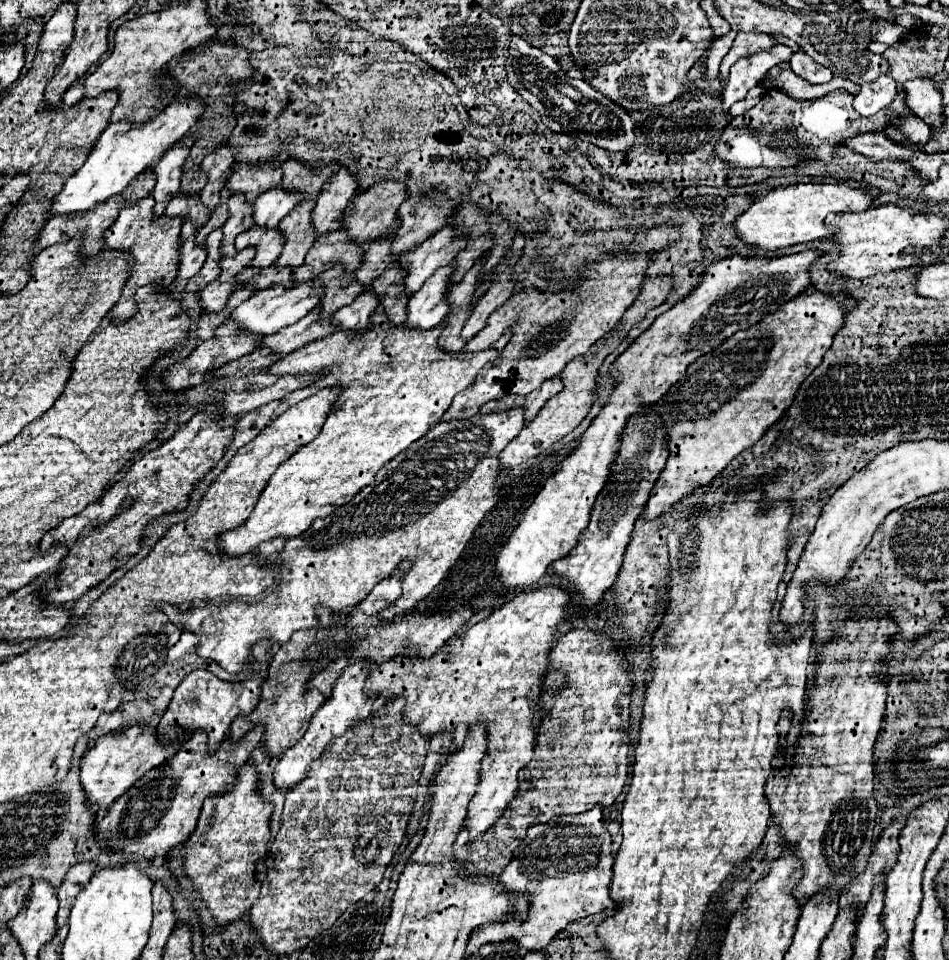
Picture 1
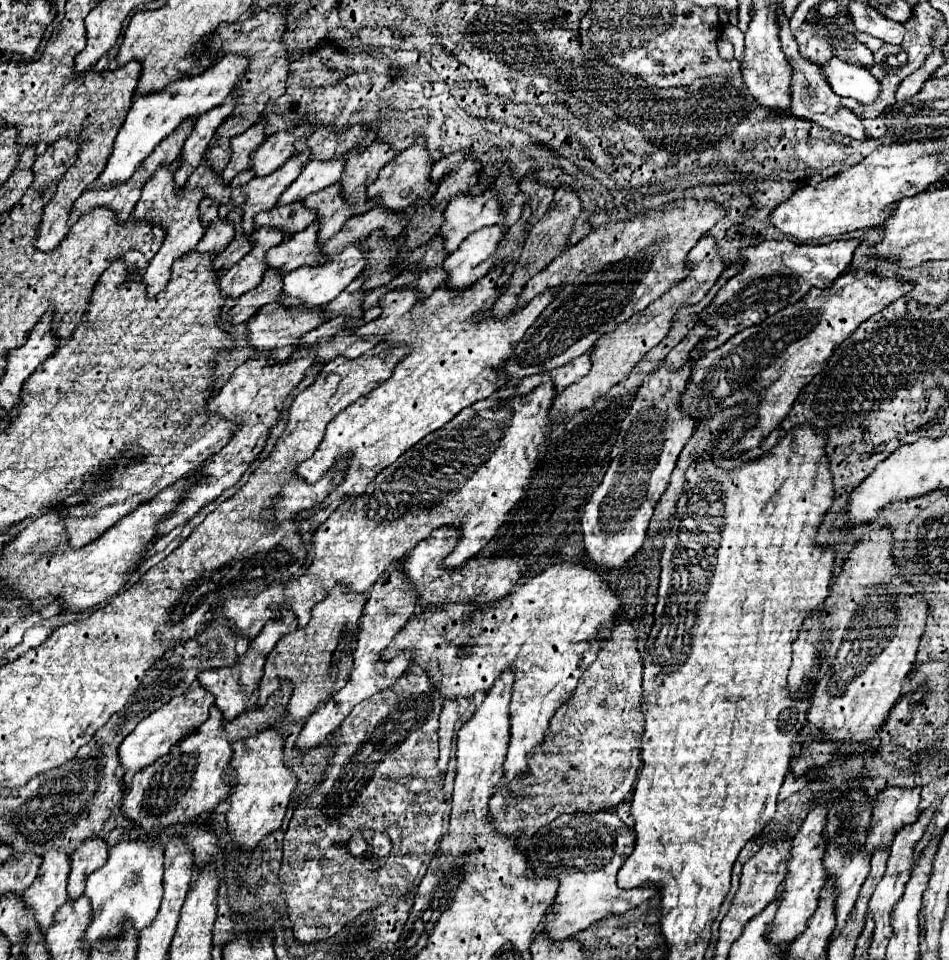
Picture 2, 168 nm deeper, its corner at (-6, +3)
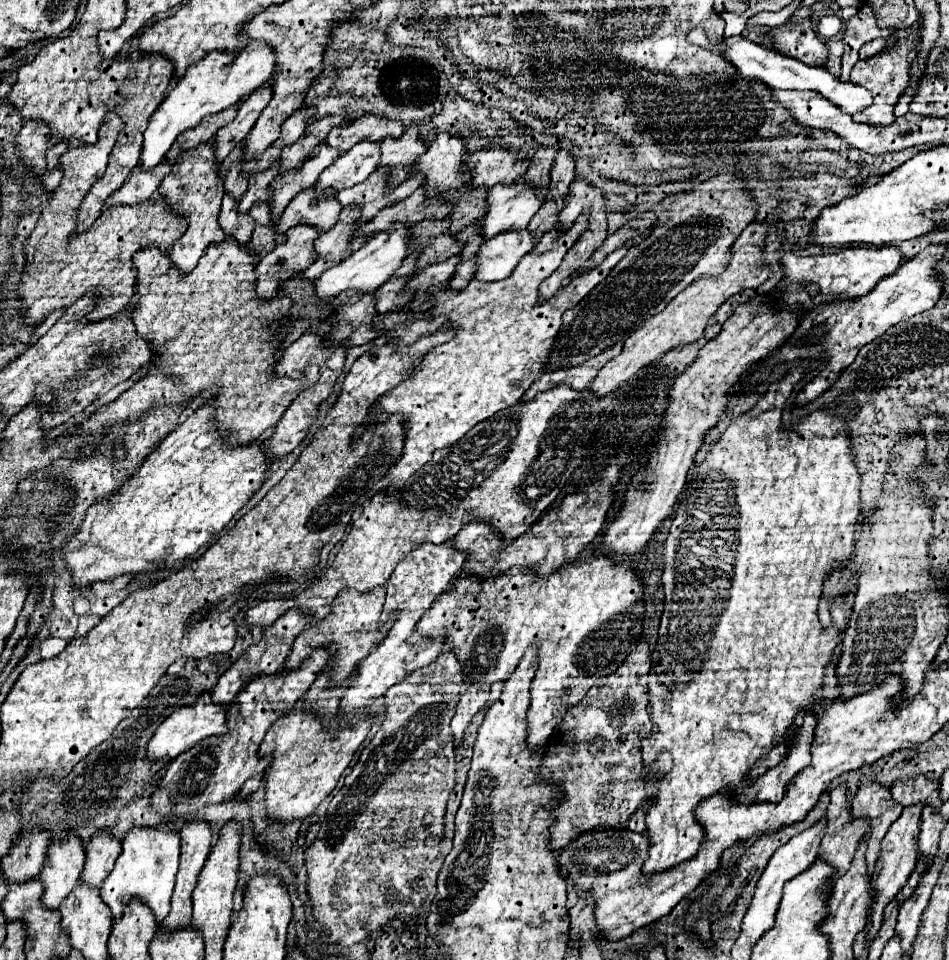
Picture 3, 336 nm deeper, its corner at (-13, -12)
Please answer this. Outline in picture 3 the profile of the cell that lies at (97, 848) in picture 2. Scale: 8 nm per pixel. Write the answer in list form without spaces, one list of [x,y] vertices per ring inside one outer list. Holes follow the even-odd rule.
[[[98,832],[86,844],[86,862],[82,870],[82,884],[98,888],[104,878],[112,872],[116,858],[122,852],[122,844],[116,838],[110,838],[106,832]]]

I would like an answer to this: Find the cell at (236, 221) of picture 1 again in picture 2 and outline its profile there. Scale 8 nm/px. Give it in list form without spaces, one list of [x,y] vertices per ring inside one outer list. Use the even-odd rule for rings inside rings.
[[[305,149],[303,153],[293,155],[281,169],[273,171],[271,175],[265,175],[265,177],[253,177],[243,187],[243,191],[247,193],[247,201],[243,205],[243,229],[247,235],[257,231],[253,217],[259,211],[273,209],[277,205],[281,193],[299,177],[303,163],[307,163],[309,159],[311,159],[311,151]]]

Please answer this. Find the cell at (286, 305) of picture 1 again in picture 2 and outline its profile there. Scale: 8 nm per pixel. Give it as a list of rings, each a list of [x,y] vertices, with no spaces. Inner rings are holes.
[[[359,243],[347,245],[337,257],[327,261],[317,261],[315,265],[303,265],[291,273],[283,275],[283,297],[299,299],[305,305],[327,305],[331,303],[367,265],[367,257],[361,251]]]

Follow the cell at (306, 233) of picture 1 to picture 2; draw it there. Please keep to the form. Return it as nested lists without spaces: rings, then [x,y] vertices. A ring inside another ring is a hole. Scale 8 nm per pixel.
[[[339,183],[333,185],[333,187],[325,187],[325,189],[317,191],[317,193],[311,193],[303,203],[309,209],[317,209],[317,215],[319,215],[317,221],[321,225],[319,243],[329,241],[343,227],[343,223],[349,217],[361,215],[361,213],[375,207],[373,199],[369,199],[365,203],[347,203]]]

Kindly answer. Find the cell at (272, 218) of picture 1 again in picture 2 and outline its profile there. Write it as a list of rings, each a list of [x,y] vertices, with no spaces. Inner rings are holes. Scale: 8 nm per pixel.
[[[337,157],[337,159],[331,159],[331,161],[311,159],[303,167],[301,175],[279,197],[279,205],[293,203],[293,201],[303,201],[307,195],[311,195],[319,189],[325,189],[329,185],[339,183],[343,171],[345,171],[345,157]]]

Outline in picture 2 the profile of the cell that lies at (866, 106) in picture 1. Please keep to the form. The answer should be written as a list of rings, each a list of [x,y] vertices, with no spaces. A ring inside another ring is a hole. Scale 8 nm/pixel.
[[[831,57],[825,65],[819,65],[821,75],[831,85],[833,93],[839,97],[853,97],[865,105],[873,103],[881,93],[881,83],[871,77],[869,69],[845,63]]]

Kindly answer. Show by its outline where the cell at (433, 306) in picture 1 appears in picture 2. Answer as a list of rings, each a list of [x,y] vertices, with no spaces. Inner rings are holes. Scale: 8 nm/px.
[[[503,223],[483,227],[477,233],[471,233],[471,237],[445,259],[445,269],[449,273],[447,283],[453,291],[467,289],[497,265],[497,245],[505,233],[507,227]]]

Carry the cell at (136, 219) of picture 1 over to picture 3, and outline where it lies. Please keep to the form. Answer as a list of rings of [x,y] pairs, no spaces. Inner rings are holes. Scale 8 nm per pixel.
[[[206,142],[206,144],[200,144],[200,148],[182,152],[180,160],[176,160],[176,164],[172,166],[172,172],[162,180],[158,194],[160,194],[160,200],[166,202],[172,214],[188,220],[188,230],[172,246],[168,256],[180,274],[192,272],[192,268],[196,268],[198,264],[198,258],[204,254],[204,250],[210,244],[224,240],[224,232],[218,226],[220,202],[224,196],[224,180],[218,176],[218,164],[214,160],[212,144]]]

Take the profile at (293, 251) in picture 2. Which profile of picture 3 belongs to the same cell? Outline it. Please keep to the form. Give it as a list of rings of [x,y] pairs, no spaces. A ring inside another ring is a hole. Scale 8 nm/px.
[[[354,206],[352,208],[342,208],[336,226],[328,232],[320,234],[320,238],[316,240],[314,248],[318,252],[318,258],[310,268],[306,268],[302,272],[304,280],[318,278],[324,270],[340,264],[342,260],[346,260],[352,254],[350,252],[350,248],[354,246],[352,232],[354,232],[354,224],[356,224],[358,218],[360,218],[358,208],[354,208]]]

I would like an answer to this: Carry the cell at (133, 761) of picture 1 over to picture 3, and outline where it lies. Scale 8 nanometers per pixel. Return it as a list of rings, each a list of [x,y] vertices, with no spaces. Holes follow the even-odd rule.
[[[204,692],[204,696],[198,698],[196,704],[192,706],[184,706],[176,712],[172,712],[154,732],[154,736],[150,738],[148,746],[146,746],[146,756],[148,760],[156,762],[158,766],[174,760],[178,754],[186,752],[188,748],[192,748],[198,740],[204,740],[208,736],[214,734],[224,734],[226,732],[226,710],[222,706],[212,704],[210,700],[210,692]]]

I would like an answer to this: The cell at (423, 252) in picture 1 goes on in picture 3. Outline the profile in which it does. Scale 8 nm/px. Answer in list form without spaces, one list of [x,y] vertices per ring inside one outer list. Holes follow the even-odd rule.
[[[520,178],[512,186],[498,184],[488,192],[488,212],[480,220],[480,236],[484,240],[490,240],[500,232],[526,228],[546,196],[548,190],[536,190],[526,186],[524,178]]]

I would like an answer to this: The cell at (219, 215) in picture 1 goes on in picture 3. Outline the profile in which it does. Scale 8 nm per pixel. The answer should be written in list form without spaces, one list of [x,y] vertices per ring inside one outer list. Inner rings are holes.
[[[272,166],[272,168],[264,170],[264,172],[258,172],[258,174],[248,178],[248,190],[246,190],[244,198],[238,204],[238,212],[240,214],[248,214],[252,204],[266,202],[270,198],[270,182],[274,180],[276,174],[278,174],[278,168]]]

